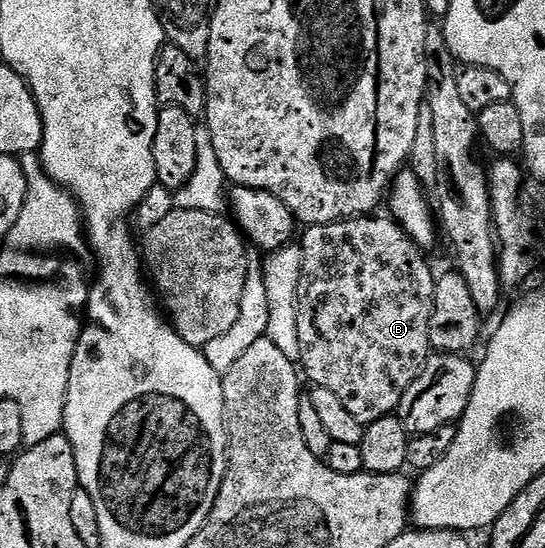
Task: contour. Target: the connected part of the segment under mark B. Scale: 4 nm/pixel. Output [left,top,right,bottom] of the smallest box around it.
[299,215,437,426]

